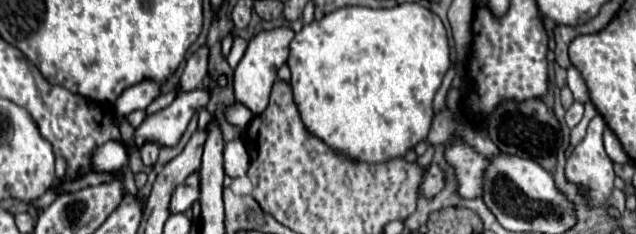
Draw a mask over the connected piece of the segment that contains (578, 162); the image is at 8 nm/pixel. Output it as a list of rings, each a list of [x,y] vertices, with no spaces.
[[[594,116],[588,124],[588,132],[584,140],[572,150],[566,162],[566,178],[576,184],[584,184],[590,194],[590,204],[598,206],[604,204],[614,186],[614,170],[612,160],[604,152],[602,146],[602,132],[606,124],[602,116]]]

